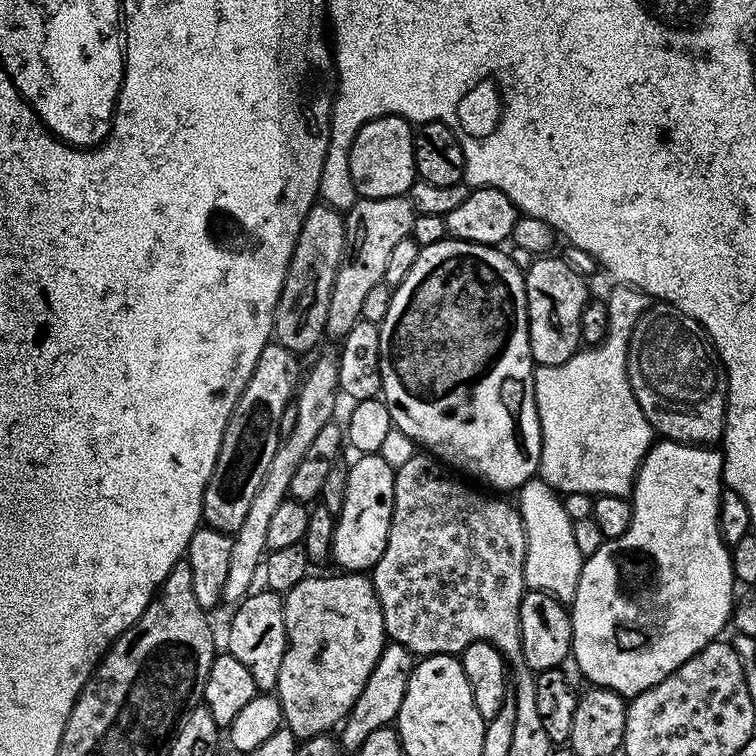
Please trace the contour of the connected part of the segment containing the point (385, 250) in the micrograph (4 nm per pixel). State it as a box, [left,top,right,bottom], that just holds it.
[325,195,417,338]

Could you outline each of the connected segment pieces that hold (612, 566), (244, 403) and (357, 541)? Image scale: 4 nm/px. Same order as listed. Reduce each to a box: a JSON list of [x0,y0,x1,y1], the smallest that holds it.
[[570,438,738,698],[202,342,302,534],[331,454,396,573]]

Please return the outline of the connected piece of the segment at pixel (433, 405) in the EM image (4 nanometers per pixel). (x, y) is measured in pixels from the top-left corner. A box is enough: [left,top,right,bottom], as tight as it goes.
[379,238,542,490]

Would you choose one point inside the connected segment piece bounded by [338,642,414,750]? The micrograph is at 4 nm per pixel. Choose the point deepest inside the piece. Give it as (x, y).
(381, 698)

